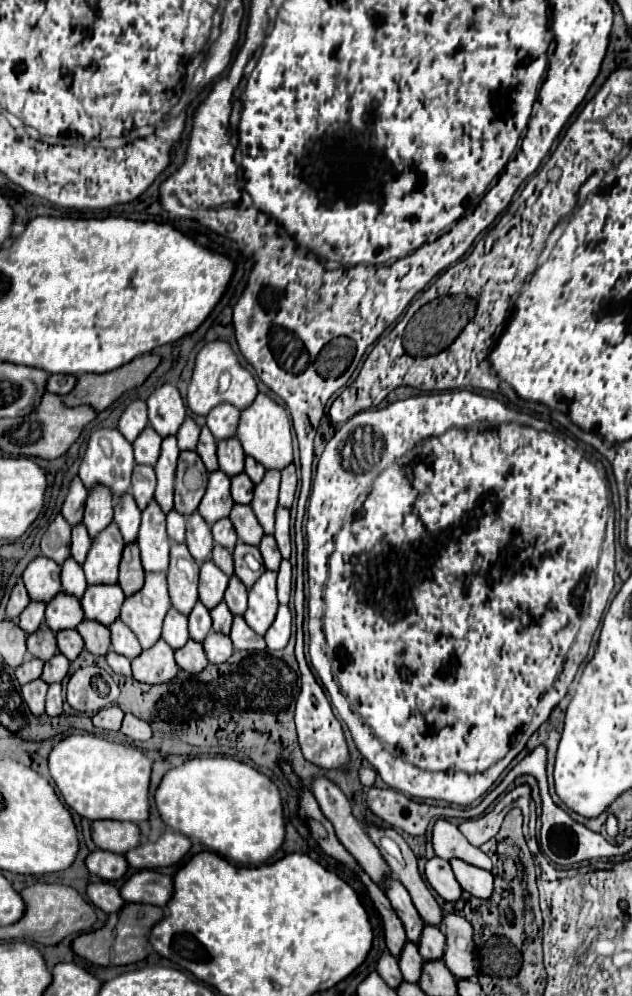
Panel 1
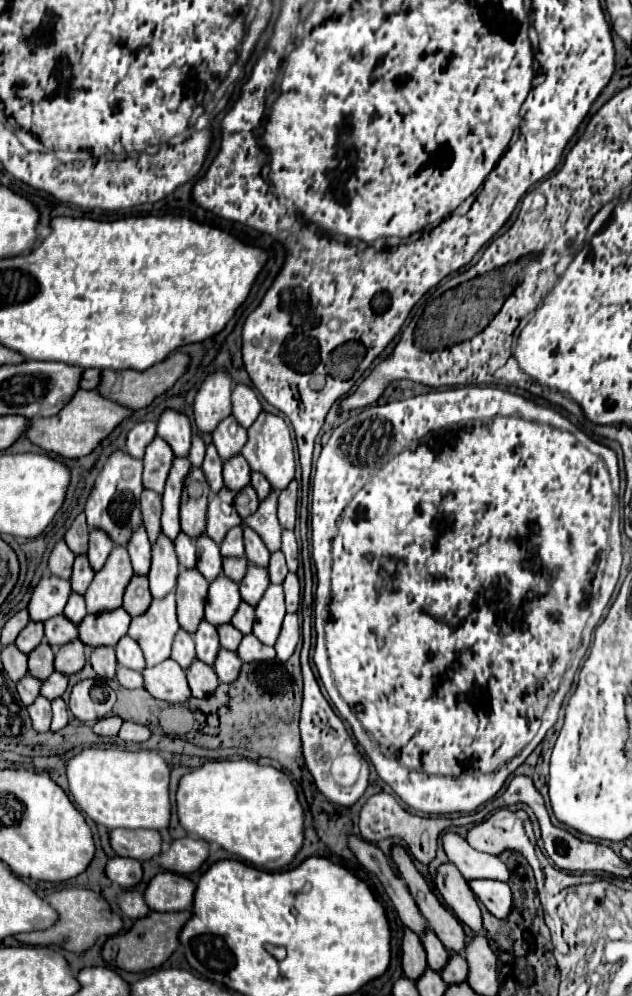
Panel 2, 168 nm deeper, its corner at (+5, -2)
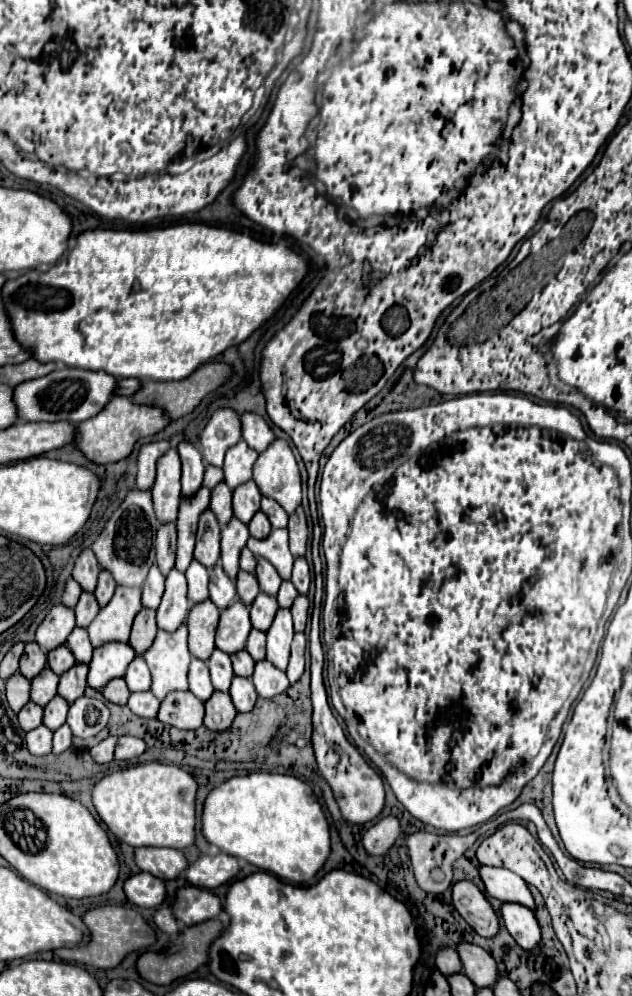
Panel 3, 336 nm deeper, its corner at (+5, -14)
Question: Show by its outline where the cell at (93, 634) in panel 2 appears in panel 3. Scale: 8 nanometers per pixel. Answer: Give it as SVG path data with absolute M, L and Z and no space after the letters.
M110 641L104 643L102 647L94 647L88 671L88 685L100 691L104 683L108 683L108 679L122 677L134 655L136 651L132 649L130 643Z

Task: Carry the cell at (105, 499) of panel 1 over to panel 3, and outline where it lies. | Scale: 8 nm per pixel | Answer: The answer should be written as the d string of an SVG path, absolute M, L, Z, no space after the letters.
M100 569L98 585L96 585L96 591L94 591L94 595L96 595L96 599L98 599L100 607L104 607L104 603L108 603L108 599L110 599L110 597L112 597L112 593L114 593L114 587L116 587L116 581L112 579L110 571Z

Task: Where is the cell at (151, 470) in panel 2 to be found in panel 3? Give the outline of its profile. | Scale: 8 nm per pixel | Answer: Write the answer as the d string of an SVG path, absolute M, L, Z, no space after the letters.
M170 447L156 463L156 481L152 485L154 513L160 523L176 519L180 495L180 457L176 447Z

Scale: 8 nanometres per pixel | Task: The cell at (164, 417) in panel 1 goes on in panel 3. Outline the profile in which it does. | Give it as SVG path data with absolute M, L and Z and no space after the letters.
M188 441L178 443L178 453L182 461L182 493L192 495L192 491L196 491L196 487L202 485L204 459L198 453L198 449Z

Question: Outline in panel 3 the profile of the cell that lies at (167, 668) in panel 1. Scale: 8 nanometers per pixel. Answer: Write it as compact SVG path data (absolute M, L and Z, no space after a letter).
M170 691L160 703L158 719L178 729L198 729L202 725L204 705L190 691Z

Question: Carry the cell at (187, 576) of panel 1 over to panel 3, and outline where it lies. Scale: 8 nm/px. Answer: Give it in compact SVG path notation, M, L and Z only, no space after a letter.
M206 599L202 603L192 605L188 611L188 647L190 653L202 661L214 651L214 631L218 625L218 607Z

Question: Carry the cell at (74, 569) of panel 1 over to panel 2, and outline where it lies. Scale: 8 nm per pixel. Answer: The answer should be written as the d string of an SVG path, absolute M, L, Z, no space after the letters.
M72 593L70 599L68 599L68 605L66 605L66 609L64 609L64 615L78 627L78 625L80 625L80 619L84 619L84 615L86 615L84 597L78 595L78 593Z

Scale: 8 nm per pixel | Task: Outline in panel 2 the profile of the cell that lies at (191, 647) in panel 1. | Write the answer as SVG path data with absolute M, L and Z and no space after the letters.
M196 661L190 667L186 677L188 677L188 685L192 689L192 695L196 699L206 699L208 695L212 695L216 691L216 687L220 683L214 667L210 667L206 663L200 663L200 661Z

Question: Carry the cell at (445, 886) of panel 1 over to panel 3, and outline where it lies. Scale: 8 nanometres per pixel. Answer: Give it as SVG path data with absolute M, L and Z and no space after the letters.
M470 881L452 885L452 903L460 917L482 937L494 937L498 931L498 913L490 907L484 893Z

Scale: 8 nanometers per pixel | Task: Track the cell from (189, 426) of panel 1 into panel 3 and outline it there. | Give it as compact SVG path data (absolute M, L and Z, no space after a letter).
M206 465L206 471L204 471L204 485L206 485L208 489L212 489L212 487L214 487L214 483L224 481L222 477L224 477L224 473L222 473L222 469L220 469L220 467Z

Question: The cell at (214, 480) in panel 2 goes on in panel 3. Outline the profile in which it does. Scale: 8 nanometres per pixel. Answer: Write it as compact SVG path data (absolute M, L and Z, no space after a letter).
M220 481L214 489L212 489L212 497L210 497L210 509L214 511L218 523L228 523L228 517L232 517L232 489Z

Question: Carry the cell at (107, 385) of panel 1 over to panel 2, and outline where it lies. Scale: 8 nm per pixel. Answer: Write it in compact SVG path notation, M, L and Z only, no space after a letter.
M176 351L176 353L172 353L166 361L158 363L158 365L146 369L146 371L134 371L134 369L122 371L122 383L118 383L118 373L116 373L116 371L104 371L102 383L100 383L98 391L100 391L104 397L108 397L108 399L112 399L112 401L116 401L116 403L120 403L120 405L126 405L126 407L132 407L132 409L144 409L144 407L148 407L158 395L164 395L164 393L186 373L188 365L190 365L190 355L186 355L186 353L182 353L182 351Z

